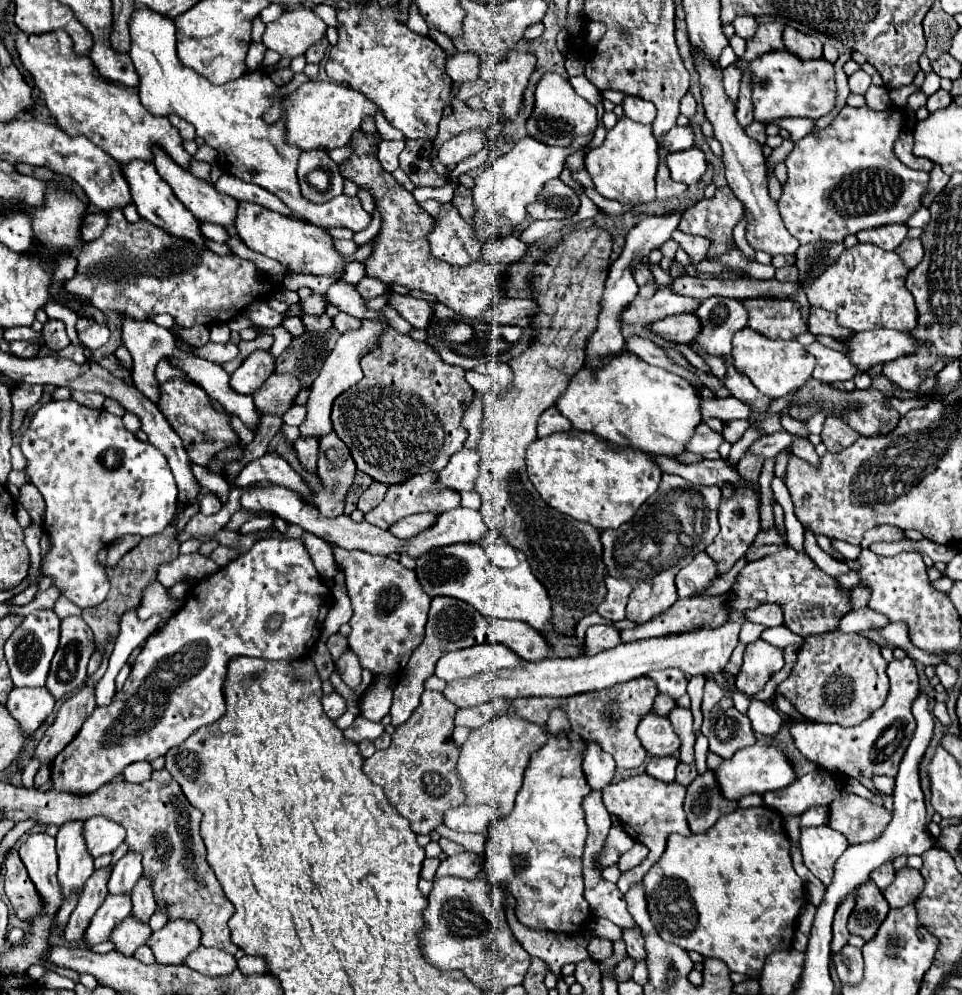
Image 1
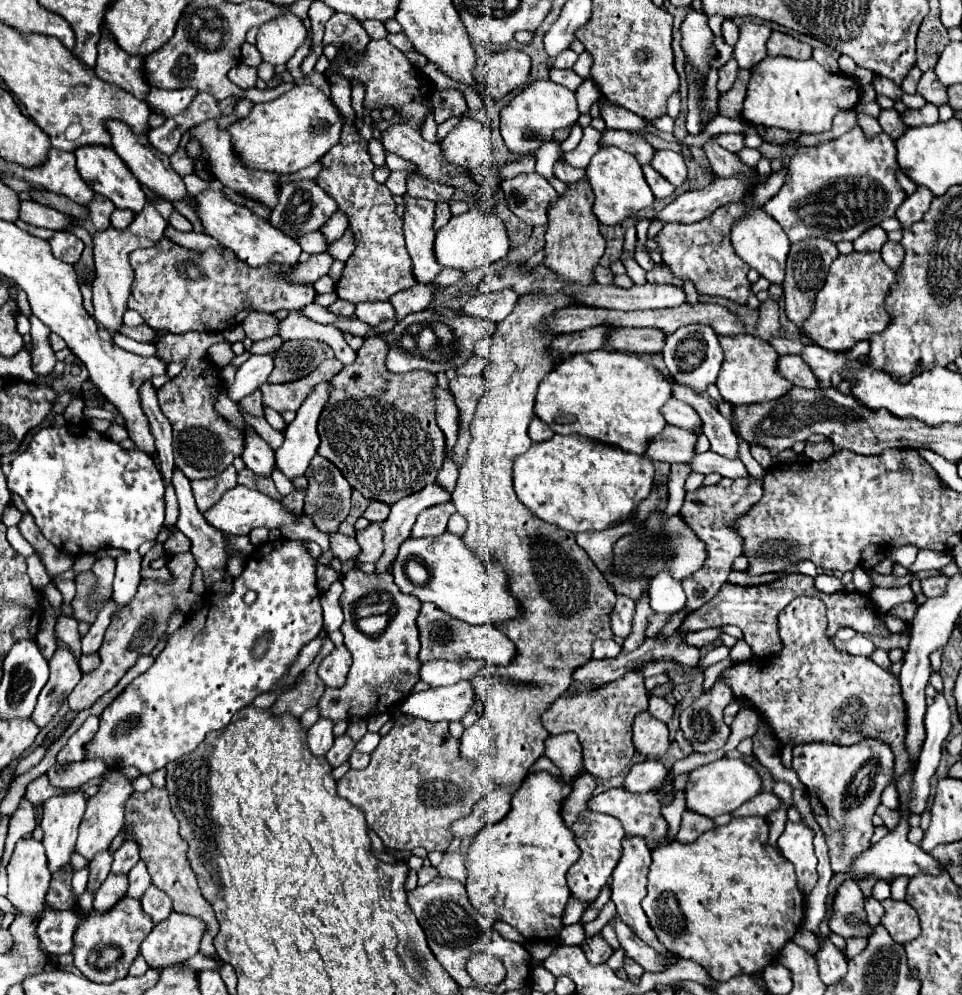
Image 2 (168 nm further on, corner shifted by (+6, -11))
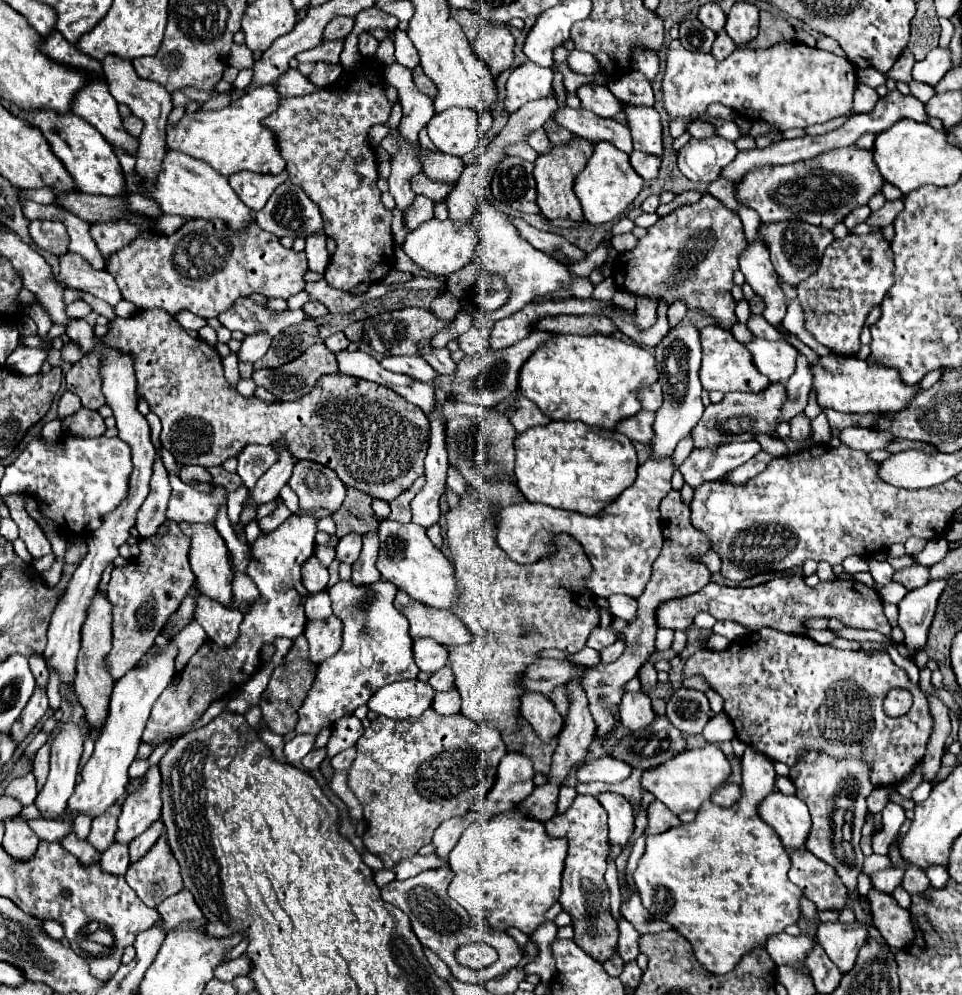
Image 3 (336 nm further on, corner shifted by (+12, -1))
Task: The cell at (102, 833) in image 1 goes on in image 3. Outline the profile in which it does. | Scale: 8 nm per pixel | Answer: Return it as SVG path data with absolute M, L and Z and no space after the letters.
M194 586L192 592L182 602L182 606L178 608L178 614L170 616L170 618L176 620L172 632L160 632L160 636L156 638L154 646L160 648L160 654L154 660L150 660L144 668L130 670L126 676L122 676L114 684L106 724L102 726L102 732L100 732L100 736L96 740L94 754L90 756L90 760L82 768L82 782L76 784L76 790L74 790L74 794L72 794L70 802L68 802L68 814L72 818L76 818L80 814L88 814L90 818L98 818L118 800L118 796L122 796L126 792L126 784L130 780L128 778L128 766L136 758L140 738L142 738L142 730L144 730L144 726L148 722L150 710L152 710L154 702L158 700L158 696L162 694L162 690L168 686L170 678L176 672L174 670L176 648L172 646L172 636L192 620L196 598L198 598L198 590Z

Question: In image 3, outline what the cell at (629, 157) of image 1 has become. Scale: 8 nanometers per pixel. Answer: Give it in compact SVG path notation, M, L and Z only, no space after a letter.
M598 142L594 146L592 158L588 160L586 168L576 176L574 192L582 204L584 218L590 224L604 224L604 222L610 222L612 218L616 218L618 214L622 214L636 200L642 186L644 186L644 180L638 178L638 174L634 174L628 154L618 150L610 142Z

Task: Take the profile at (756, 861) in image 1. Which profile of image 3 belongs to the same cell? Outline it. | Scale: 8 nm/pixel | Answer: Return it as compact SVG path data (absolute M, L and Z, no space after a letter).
M748 746L742 756L742 770L742 798L732 808L706 802L706 806L698 810L694 822L648 836L646 852L634 870L634 882L644 908L680 932L692 944L696 960L712 974L726 974L734 970L744 954L754 948L764 948L770 936L780 934L786 926L800 918L798 902L802 898L802 890L798 890L798 886L794 886L788 878L790 856L778 834L758 814L762 798L774 790L776 772L772 760Z

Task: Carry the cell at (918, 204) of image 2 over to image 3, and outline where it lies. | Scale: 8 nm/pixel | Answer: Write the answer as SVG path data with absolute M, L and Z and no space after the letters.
M898 198L898 200L886 202L878 212L872 212L866 222L884 228L884 226L890 226L890 224L894 222L894 218L896 218L902 210L904 210L904 202L902 202L902 198Z

